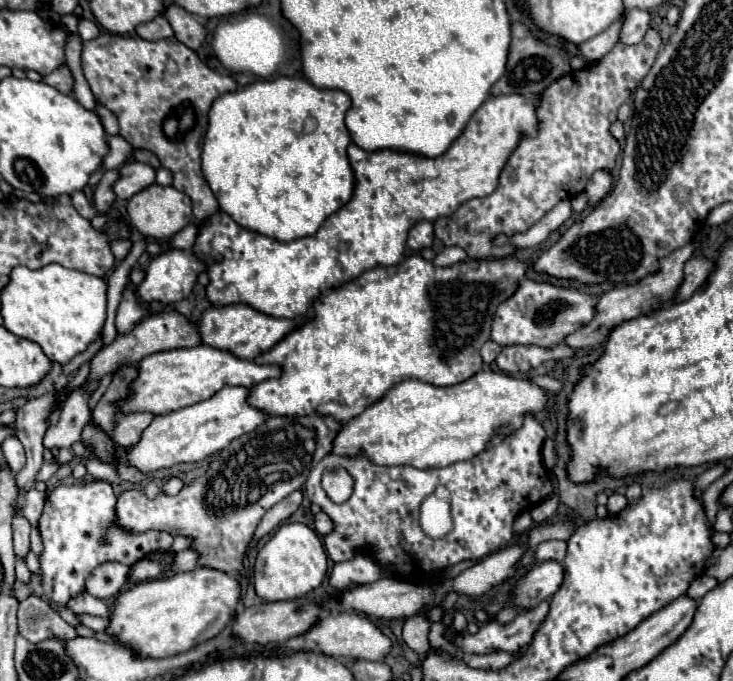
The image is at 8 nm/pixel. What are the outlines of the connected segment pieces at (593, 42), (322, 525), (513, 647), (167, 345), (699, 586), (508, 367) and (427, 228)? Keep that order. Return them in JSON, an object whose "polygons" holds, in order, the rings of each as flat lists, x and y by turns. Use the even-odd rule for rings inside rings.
{"polygons":[[[617,20,617,22,613,22,605,32,601,32,601,34,593,36,591,40,583,42,583,44,579,46,581,58,583,58,587,64,603,58,603,56,617,44,617,40,619,40,619,28,621,28,621,22]],[[317,512,317,514,313,516,313,522,315,522,315,530,317,530,321,536,329,534,331,528,333,528,333,522,331,522,331,518,329,518,325,512]],[[541,602,537,608,521,612,511,624,497,624,489,622,479,628,477,634,469,632,455,632,449,638,463,654,489,654,505,650,509,654,521,652,531,642,533,634,541,626,541,622,549,614,549,602]],[[161,312,161,314,147,316,131,332,117,334,117,338,109,346,101,348,91,358,89,376,85,378,85,384,99,382,105,374,113,374,119,366,137,364,139,360,143,360,145,356,149,356,153,352,163,352,163,350,173,350,173,348,189,348,189,346,197,346,197,344,201,344,197,328,193,328,181,314,177,314,177,312],[193,332,195,332,195,340,193,340]],[[701,574,701,576,697,576,697,578,689,584,689,590,685,592,685,596,693,598,693,600,699,600,699,598,703,598,709,590,713,590,715,586,717,586,717,580,715,580,715,578,709,578,709,576]],[[505,346,501,354,497,356,497,366,505,374,525,374,531,368,547,362,547,360,557,360,557,358,567,358,573,356,573,348,569,346,553,346,553,350,545,350,539,346]],[[423,220,417,222,411,230,409,230,409,240,407,246,411,250,421,250,421,248,429,248,433,244,433,224]]]}

